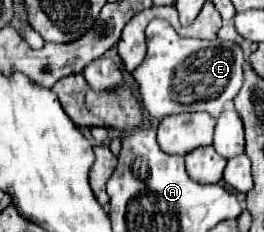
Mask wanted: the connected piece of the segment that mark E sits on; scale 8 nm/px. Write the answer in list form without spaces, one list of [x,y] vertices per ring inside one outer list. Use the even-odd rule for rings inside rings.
[[[156,17],[146,27],[146,59],[134,69],[134,79],[140,85],[142,103],[156,119],[184,111],[206,111],[218,117],[226,103],[230,103],[242,87],[242,67],[246,53],[240,45],[214,39],[184,39],[174,27]]]

